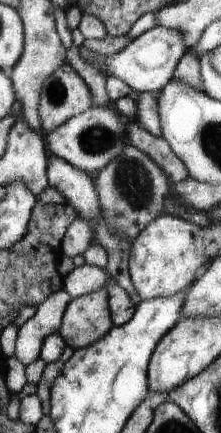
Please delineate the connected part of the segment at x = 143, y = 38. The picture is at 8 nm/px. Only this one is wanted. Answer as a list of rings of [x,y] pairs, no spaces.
[[[158,25],[133,39],[126,48],[114,56],[105,57],[94,52],[97,60],[94,63],[88,63],[105,76],[107,73],[111,73],[114,77],[120,78],[137,92],[157,96],[172,82],[176,68],[187,51],[184,37],[180,32]]]

